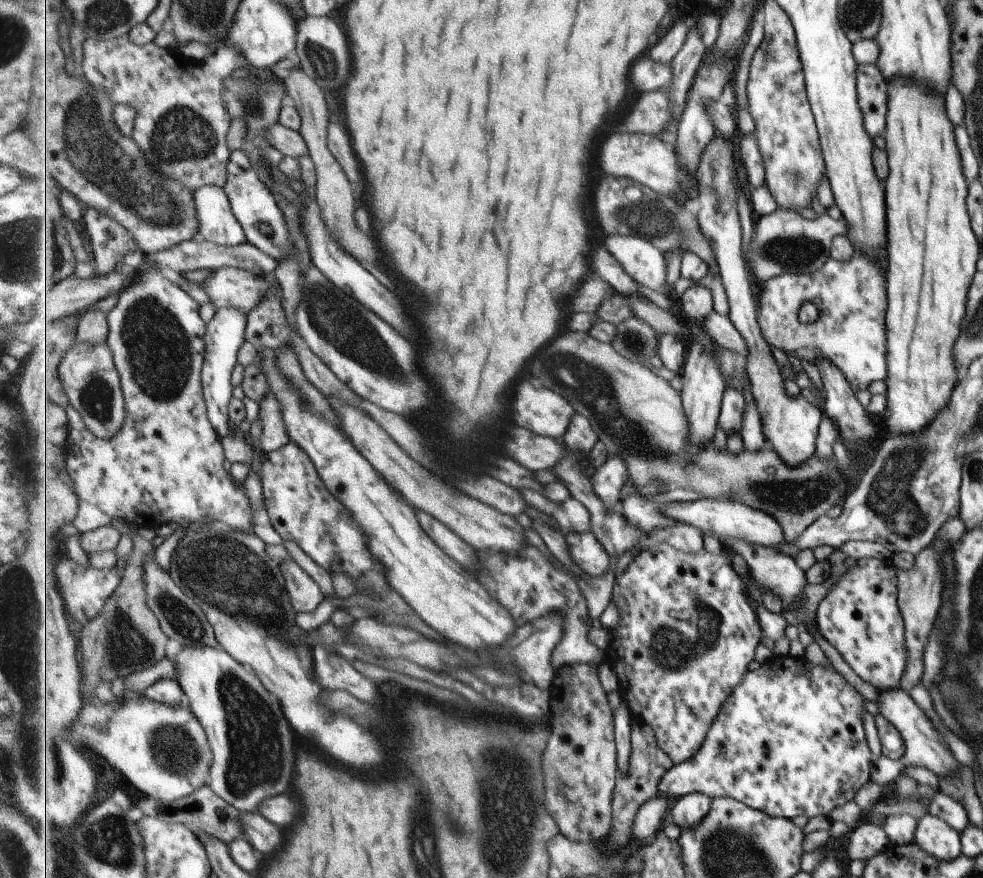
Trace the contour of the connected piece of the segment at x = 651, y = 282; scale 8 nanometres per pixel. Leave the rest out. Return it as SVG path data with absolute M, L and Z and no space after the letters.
M610 236L606 246L640 285L670 294L667 290L669 262L664 257L664 250L653 241L637 236Z

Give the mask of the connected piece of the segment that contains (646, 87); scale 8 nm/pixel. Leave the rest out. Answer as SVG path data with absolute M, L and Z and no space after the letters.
M644 58L640 64L636 62L636 68L632 68L632 82L640 92L662 90L664 86L671 87L673 82L672 65L658 66L656 62Z

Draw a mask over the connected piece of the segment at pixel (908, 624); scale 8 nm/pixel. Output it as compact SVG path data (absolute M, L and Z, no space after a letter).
M950 518L942 530L940 530L940 540L934 540L932 544L915 555L915 563L912 569L907 571L898 571L899 586L897 588L897 604L899 605L900 612L902 613L905 624L905 647L908 648L908 662L902 674L902 690L910 692L912 688L918 686L920 678L922 678L922 666L924 666L924 650L928 646L928 636L932 630L932 624L936 620L938 614L938 606L942 600L942 570L938 568L938 560L936 556L940 554L940 548L944 548L942 544L946 542L956 542L960 538L960 534L964 532L964 524L960 518Z

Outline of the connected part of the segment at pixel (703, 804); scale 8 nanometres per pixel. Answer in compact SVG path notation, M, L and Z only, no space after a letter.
M702 793L678 798L672 810L674 822L684 829L696 829L712 812L713 798Z

